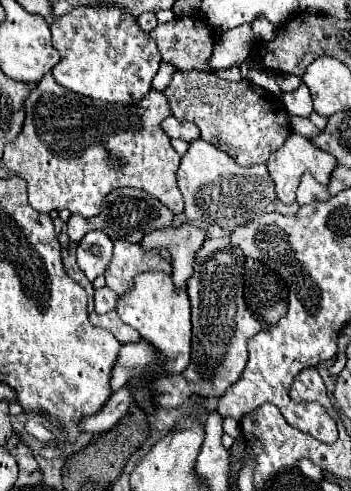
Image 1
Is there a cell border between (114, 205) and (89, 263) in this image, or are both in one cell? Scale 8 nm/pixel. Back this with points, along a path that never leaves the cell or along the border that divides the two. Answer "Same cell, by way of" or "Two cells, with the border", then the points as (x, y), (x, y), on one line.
Two cells, with the border (77, 245), (83, 239), (83, 236), (91, 230), (105, 232), (114, 241)

